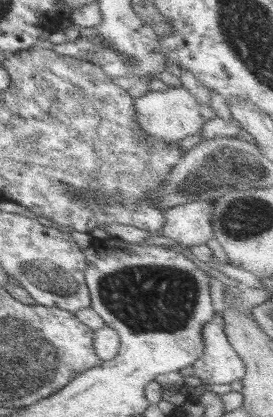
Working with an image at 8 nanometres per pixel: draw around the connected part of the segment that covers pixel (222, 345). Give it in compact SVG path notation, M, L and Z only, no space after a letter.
M215 314L201 327L203 354L192 364L192 376L201 384L231 384L244 373L243 362L228 344L223 325L220 314Z

